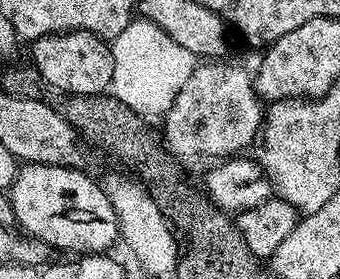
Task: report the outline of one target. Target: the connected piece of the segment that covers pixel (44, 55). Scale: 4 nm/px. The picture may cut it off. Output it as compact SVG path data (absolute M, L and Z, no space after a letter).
M84 29L67 33L50 33L30 42L30 64L39 72L42 84L51 85L59 93L77 95L106 94L113 79L113 55L108 42Z

